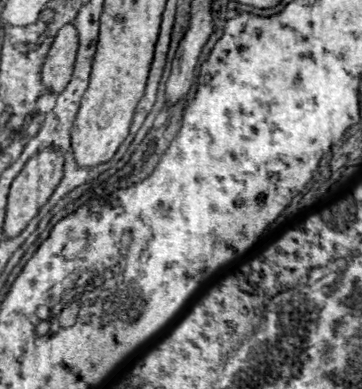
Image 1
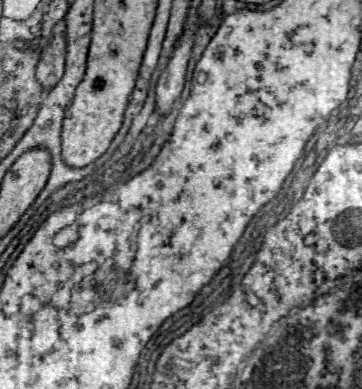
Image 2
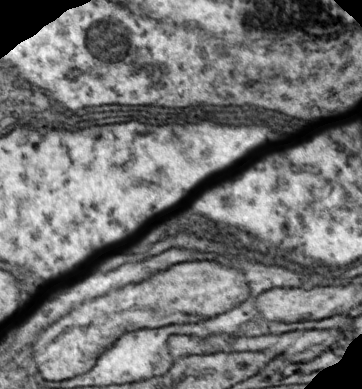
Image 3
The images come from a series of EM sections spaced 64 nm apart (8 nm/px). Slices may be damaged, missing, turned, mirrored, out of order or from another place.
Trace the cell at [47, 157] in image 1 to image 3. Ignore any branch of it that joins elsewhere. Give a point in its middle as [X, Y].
[292, 303]

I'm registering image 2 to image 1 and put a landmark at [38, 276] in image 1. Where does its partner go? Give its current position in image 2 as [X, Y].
[30, 265]

